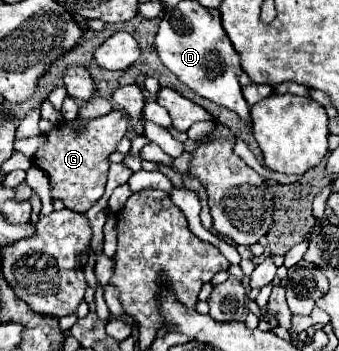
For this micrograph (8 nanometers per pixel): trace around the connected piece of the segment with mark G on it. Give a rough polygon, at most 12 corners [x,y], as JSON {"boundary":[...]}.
{"boundary":[[121,111],[61,121],[33,163],[75,213],[105,193]]}

